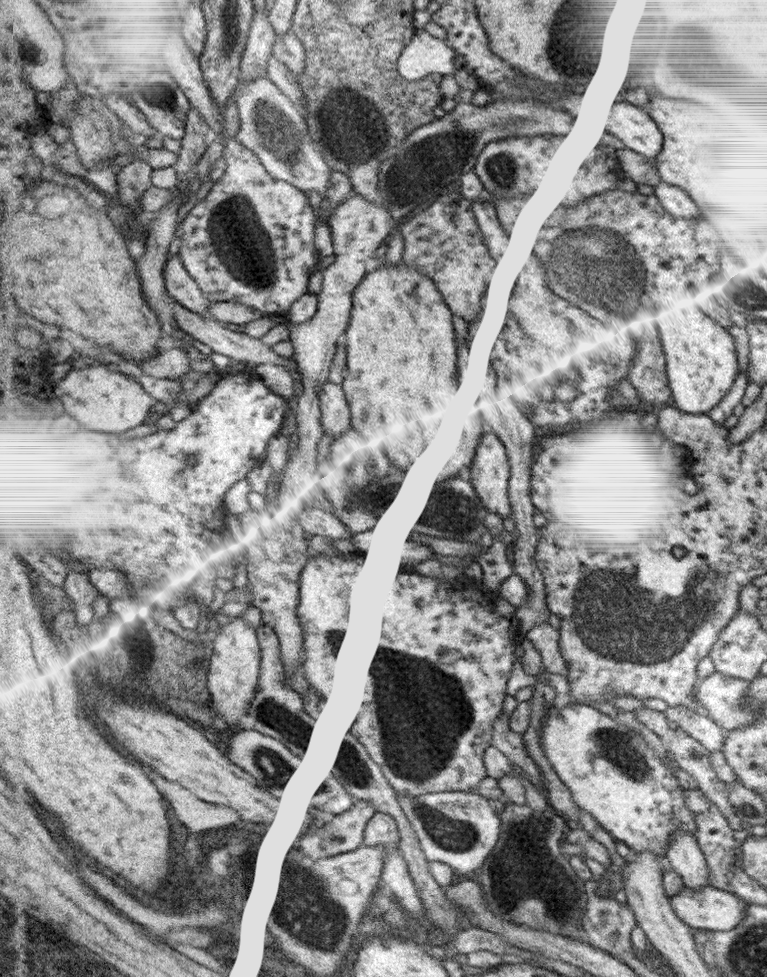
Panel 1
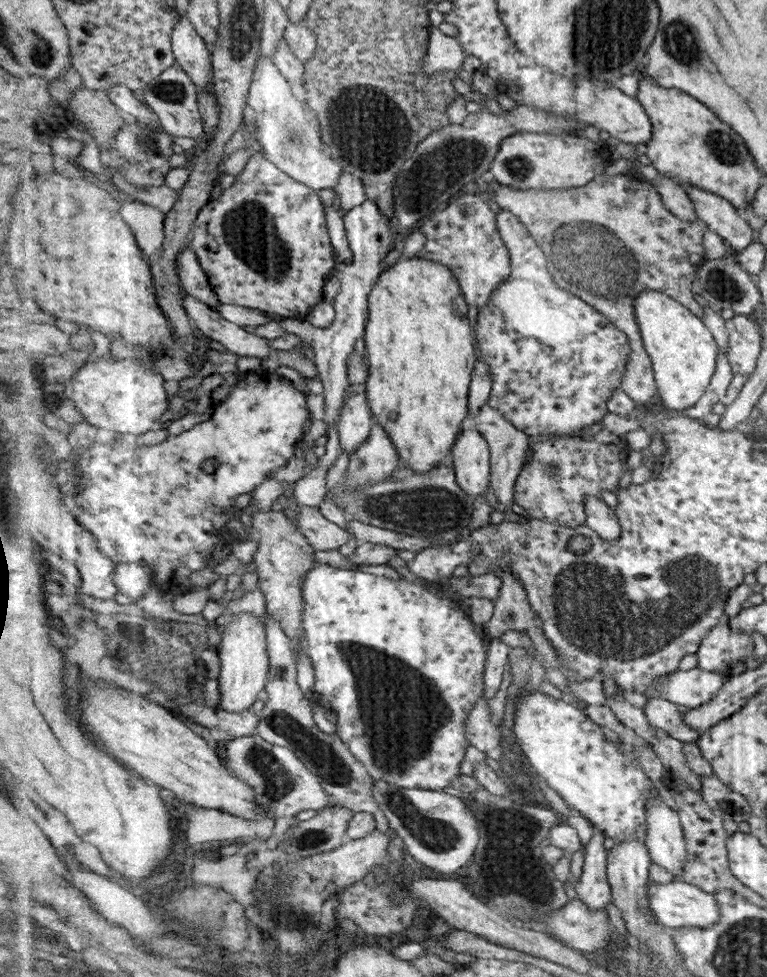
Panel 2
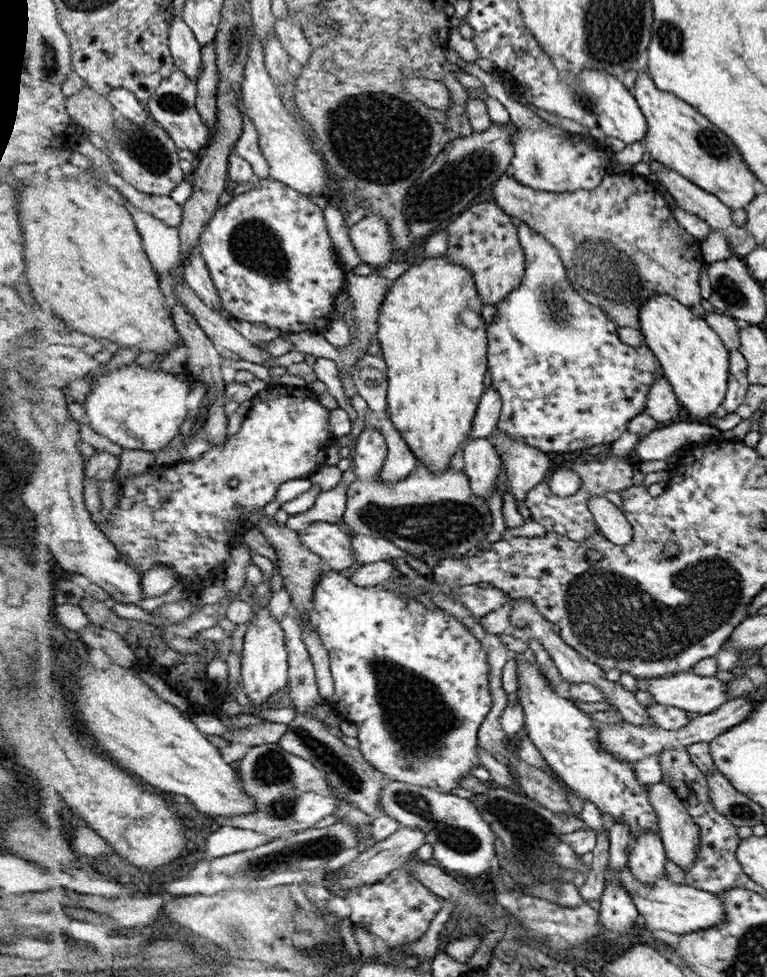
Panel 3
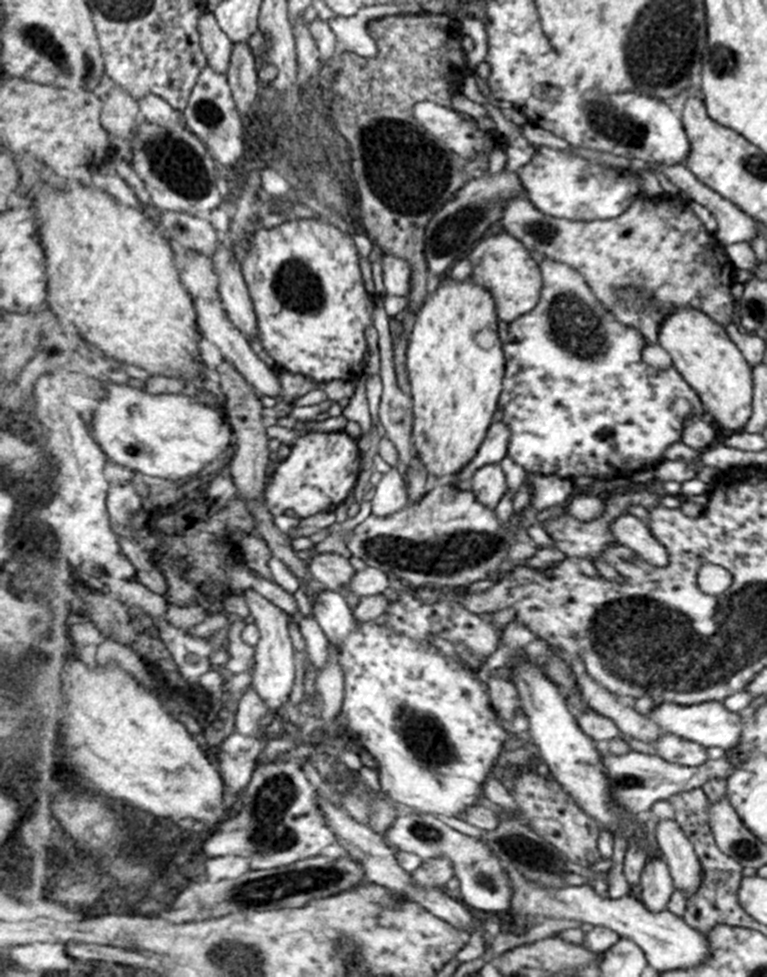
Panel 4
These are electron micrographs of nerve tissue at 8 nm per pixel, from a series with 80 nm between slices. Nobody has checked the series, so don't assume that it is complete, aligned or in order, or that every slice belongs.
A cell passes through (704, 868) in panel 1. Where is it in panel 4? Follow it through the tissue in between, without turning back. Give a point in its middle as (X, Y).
(686, 872)

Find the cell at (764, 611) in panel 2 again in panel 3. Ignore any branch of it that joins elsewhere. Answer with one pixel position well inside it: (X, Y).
(757, 631)

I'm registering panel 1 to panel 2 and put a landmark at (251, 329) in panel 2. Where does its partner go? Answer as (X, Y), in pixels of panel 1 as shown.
(231, 327)

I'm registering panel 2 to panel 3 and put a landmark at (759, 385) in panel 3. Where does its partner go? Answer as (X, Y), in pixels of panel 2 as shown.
(743, 372)

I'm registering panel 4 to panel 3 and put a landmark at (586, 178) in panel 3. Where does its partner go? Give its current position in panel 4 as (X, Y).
(617, 206)

